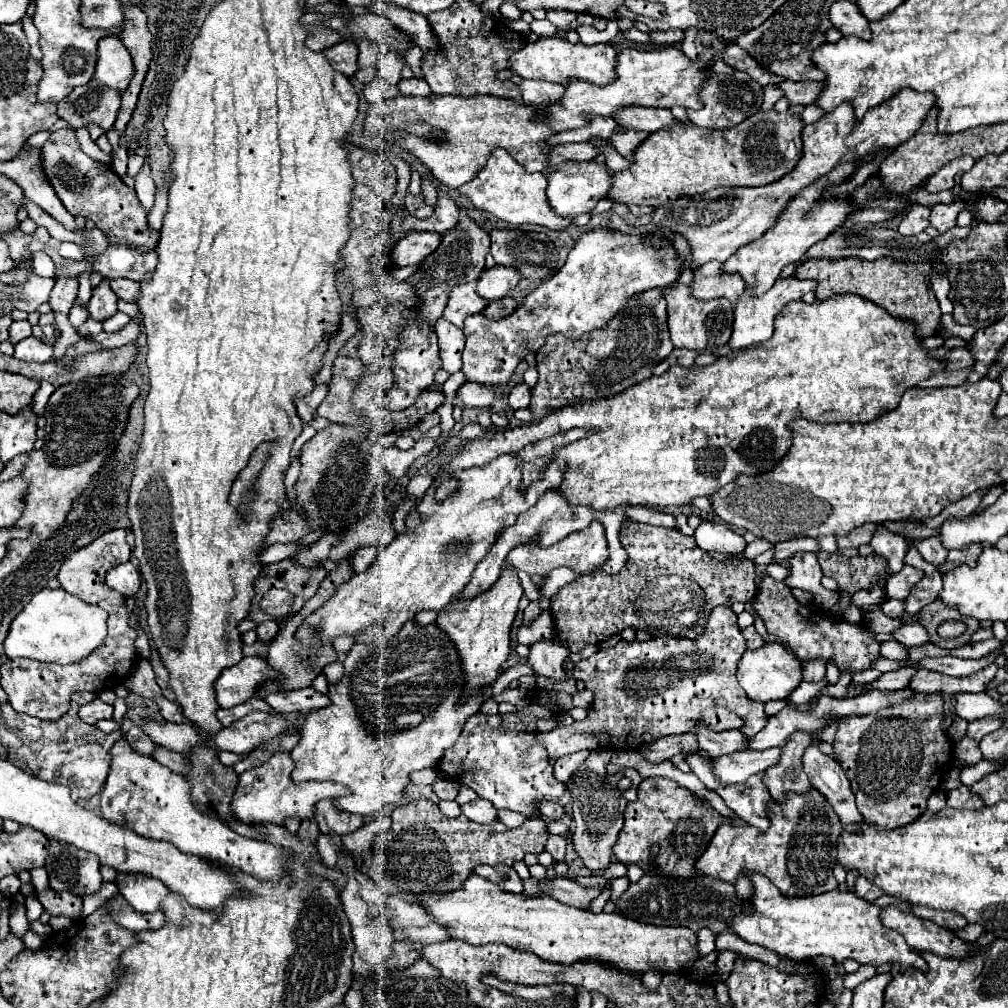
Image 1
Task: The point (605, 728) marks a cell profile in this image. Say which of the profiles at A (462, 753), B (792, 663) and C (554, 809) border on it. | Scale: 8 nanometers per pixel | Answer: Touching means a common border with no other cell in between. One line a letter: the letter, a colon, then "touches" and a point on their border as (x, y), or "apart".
A: touches (542, 744)
B: touches (741, 686)
C: apart

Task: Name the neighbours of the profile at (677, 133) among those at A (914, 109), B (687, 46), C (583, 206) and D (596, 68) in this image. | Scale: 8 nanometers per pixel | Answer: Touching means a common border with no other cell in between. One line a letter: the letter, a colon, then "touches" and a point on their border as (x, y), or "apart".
A: touches (742, 186)
B: apart
C: touches (612, 185)
D: apart

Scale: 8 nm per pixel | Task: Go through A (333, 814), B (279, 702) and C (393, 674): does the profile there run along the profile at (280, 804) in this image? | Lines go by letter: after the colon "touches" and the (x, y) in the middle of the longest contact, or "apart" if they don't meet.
A: touches (317, 802)
B: apart
C: touches (318, 780)

